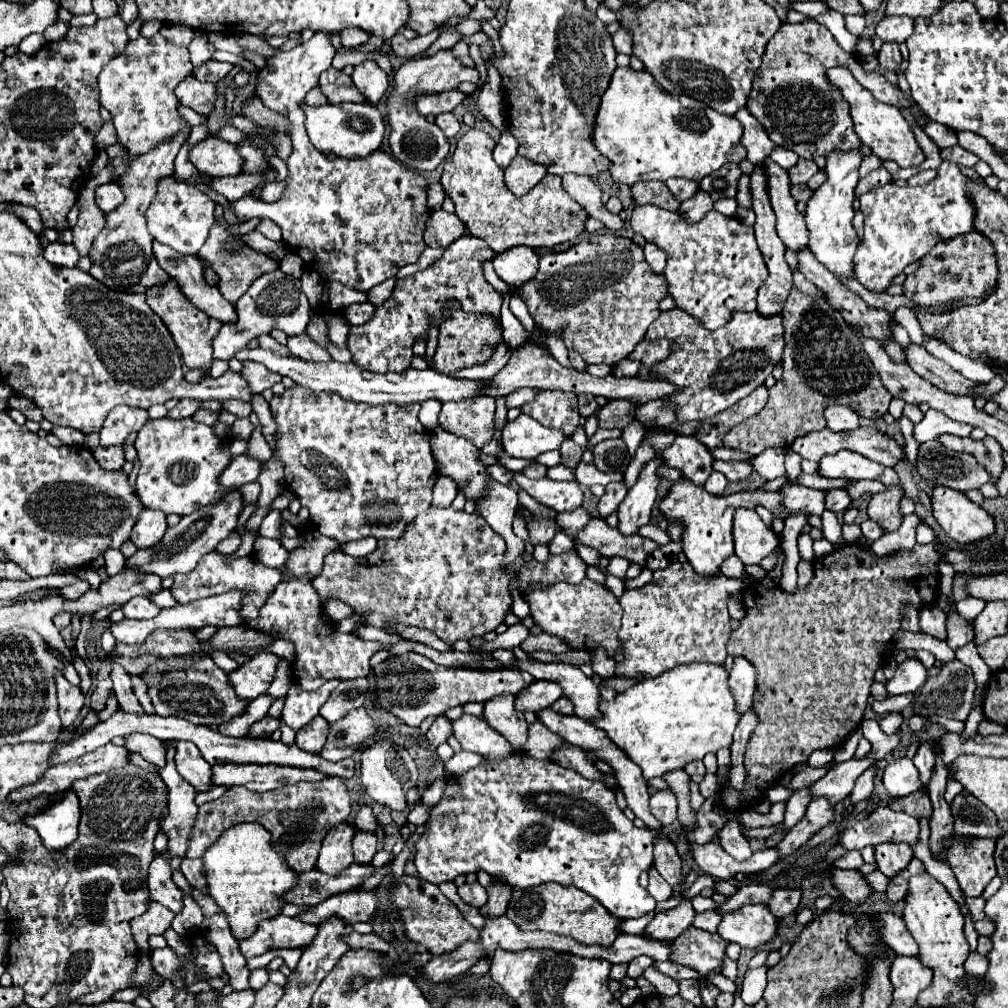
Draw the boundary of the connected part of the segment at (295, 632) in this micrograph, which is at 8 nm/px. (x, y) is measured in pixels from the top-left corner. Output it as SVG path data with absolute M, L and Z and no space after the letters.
M288 577L288 581L280 581L272 597L268 597L268 605L260 609L260 617L246 625L264 633L276 633L276 639L286 639L294 645L296 659L292 665L292 679L304 691L314 691L322 683L334 679L346 681L367 677L371 671L370 659L378 651L390 651L394 657L414 651L428 657L430 647L420 643L398 641L394 645L384 645L380 641L364 641L356 635L338 633L334 621L324 615L320 597L316 597L316 589L312 589L312 579L314 577Z

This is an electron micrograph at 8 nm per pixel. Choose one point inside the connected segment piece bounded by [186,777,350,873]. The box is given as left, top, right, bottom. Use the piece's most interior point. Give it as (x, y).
(298, 816)

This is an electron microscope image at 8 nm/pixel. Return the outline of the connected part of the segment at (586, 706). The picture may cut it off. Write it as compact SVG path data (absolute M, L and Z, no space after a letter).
M514 659L510 669L522 669L534 675L536 679L552 679L556 681L562 689L564 695L574 701L574 715L590 721L598 719L598 703L600 703L600 693L598 685L586 677L578 667L572 667L568 663L540 663L540 661L530 659Z

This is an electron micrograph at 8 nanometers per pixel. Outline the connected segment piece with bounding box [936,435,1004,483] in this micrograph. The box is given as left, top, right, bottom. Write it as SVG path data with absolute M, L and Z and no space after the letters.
M944 435L944 437L936 437L936 441L940 441L940 445L952 449L952 451L964 451L974 455L992 475L992 483L998 481L1002 467L1004 467L1004 459L1002 459L1002 447L998 445L996 439L986 437L982 441L972 441L972 439L962 439L956 435Z

